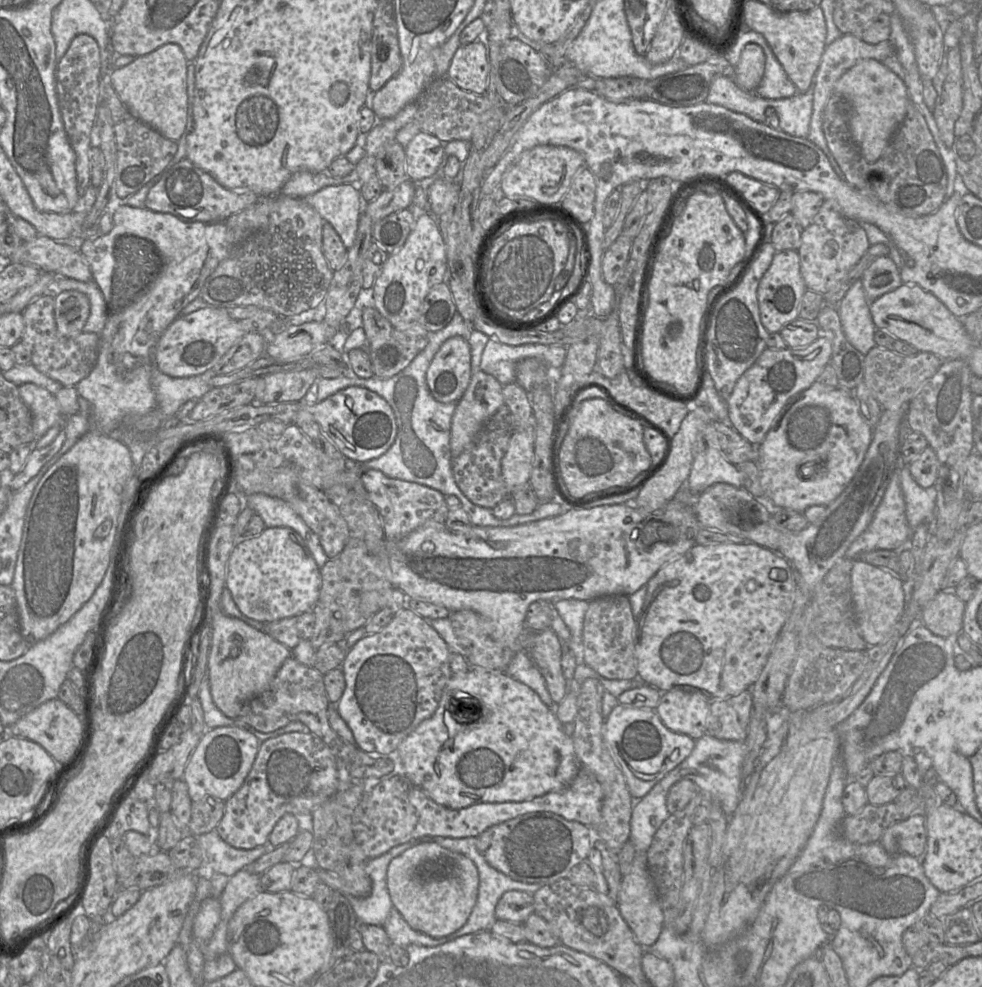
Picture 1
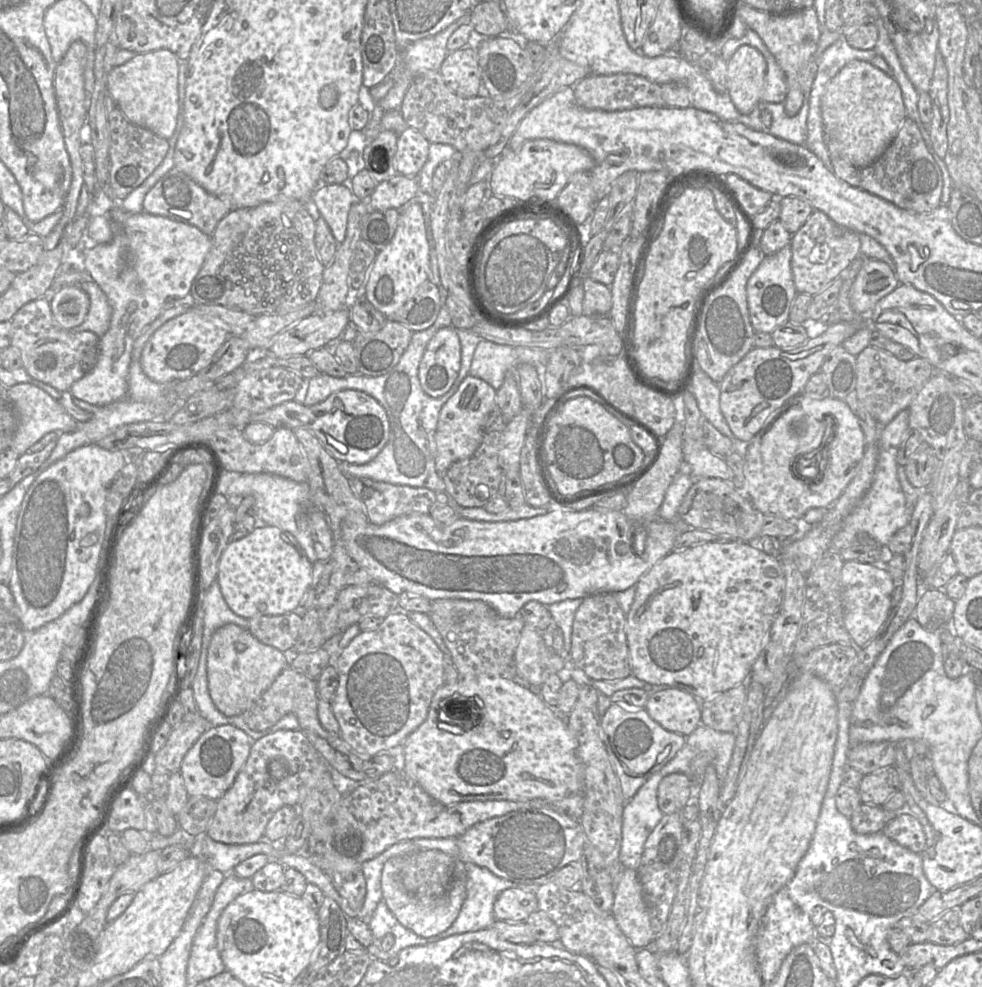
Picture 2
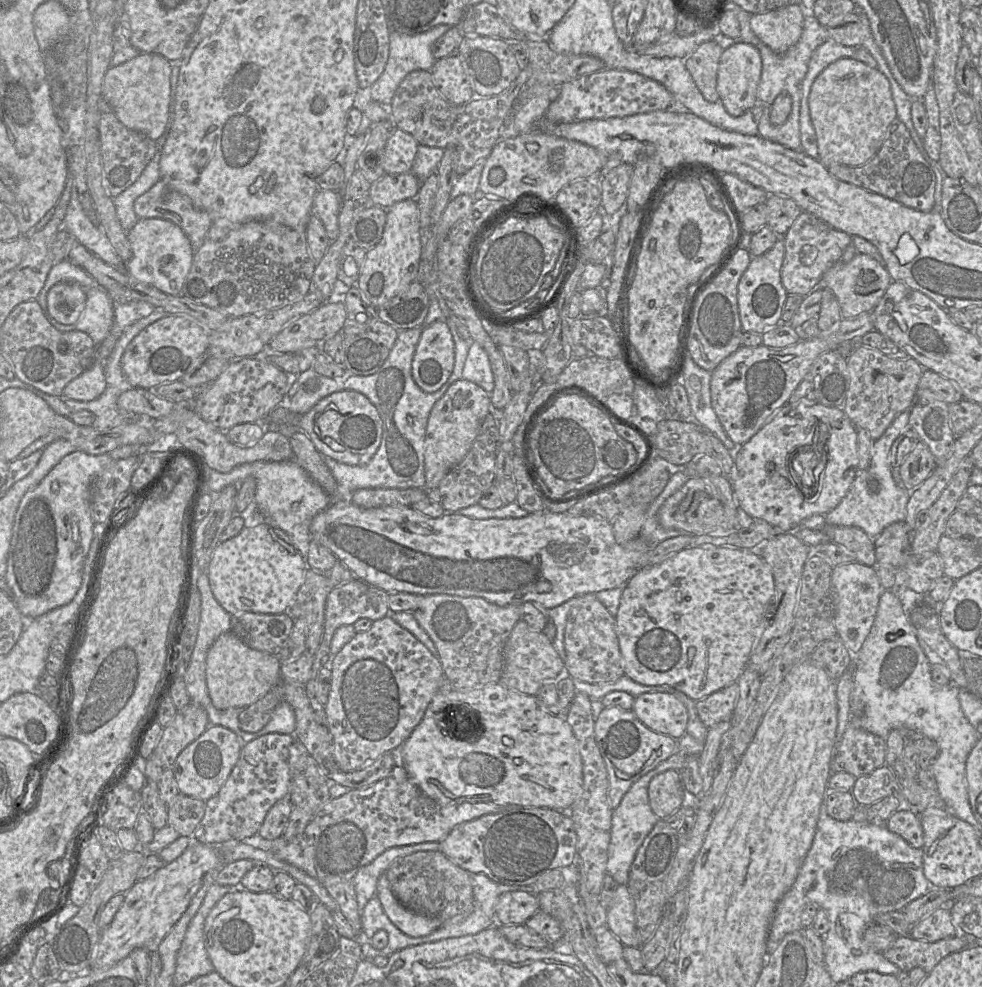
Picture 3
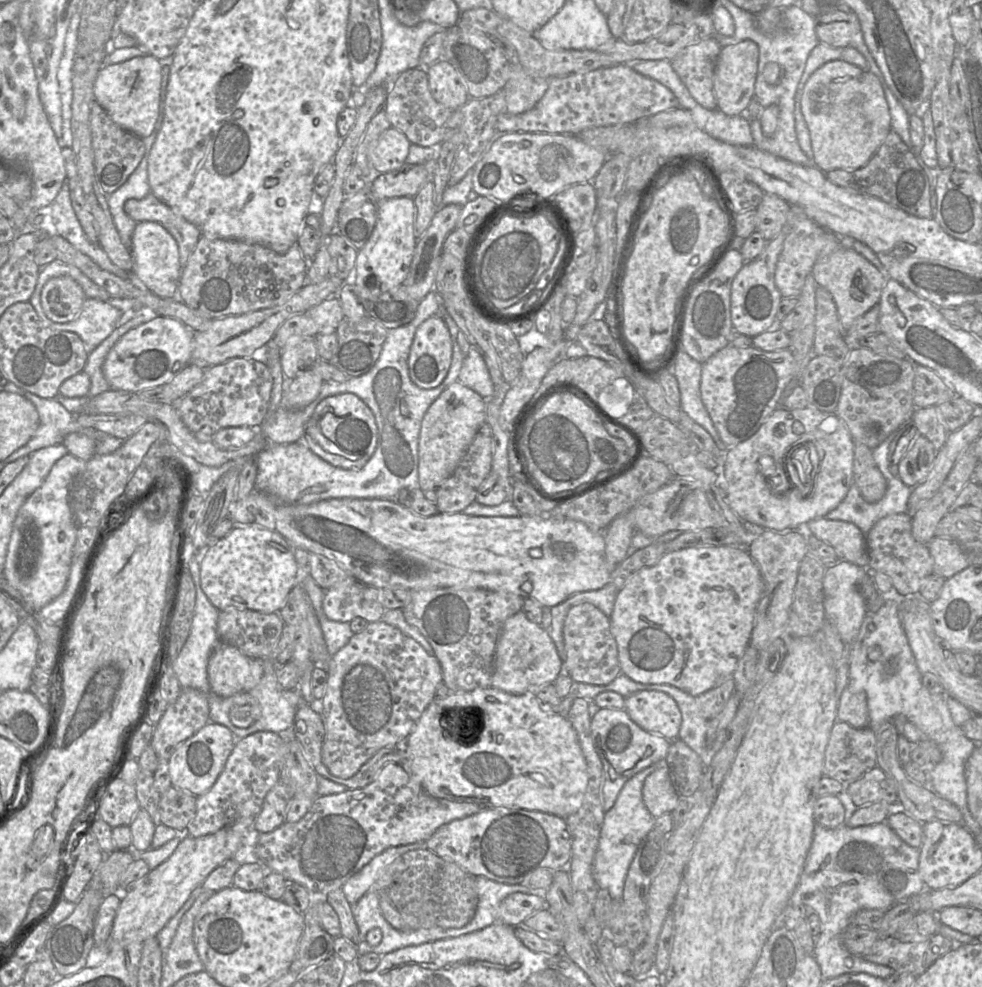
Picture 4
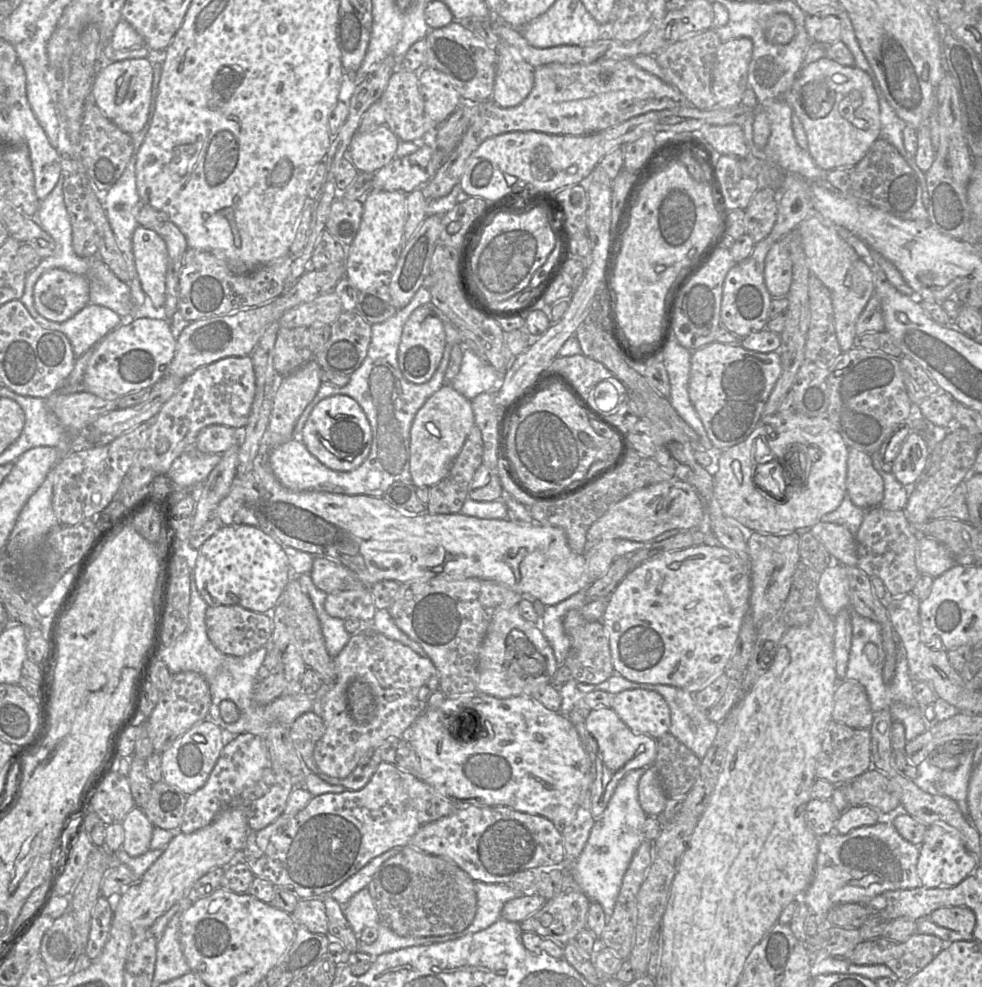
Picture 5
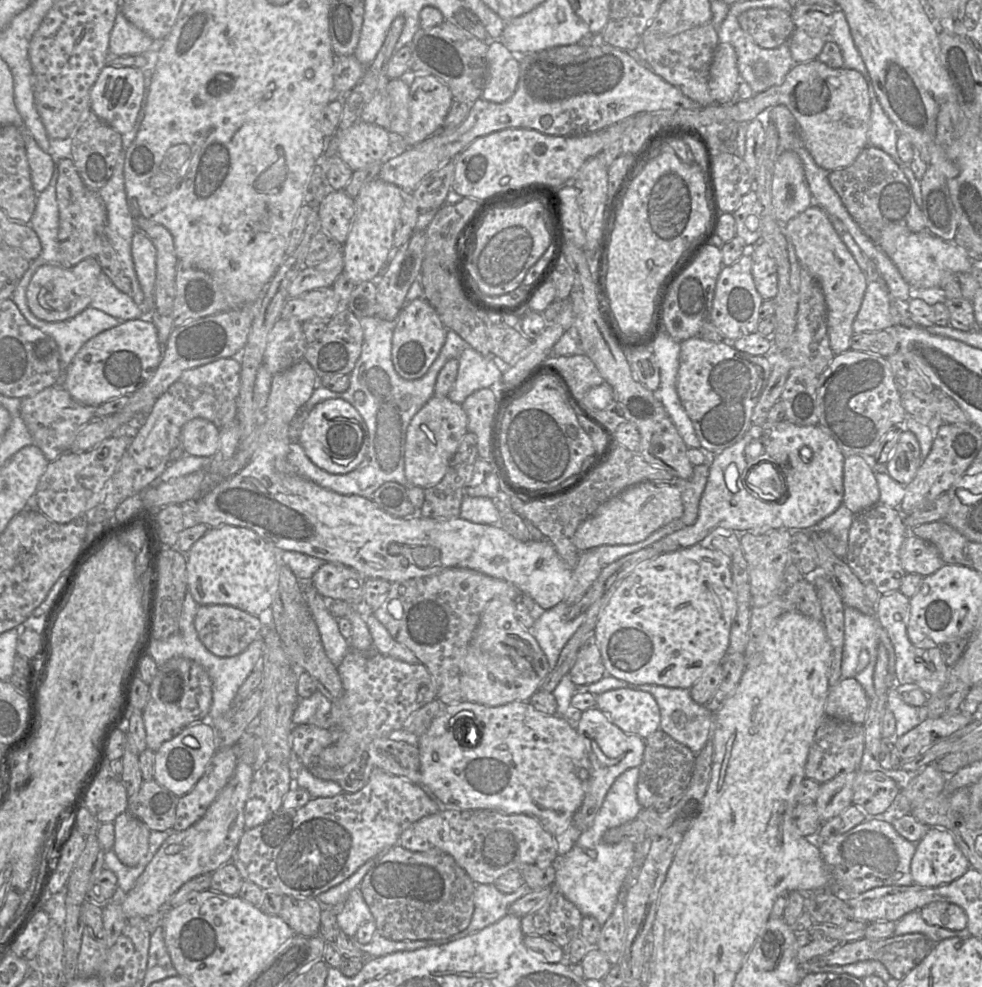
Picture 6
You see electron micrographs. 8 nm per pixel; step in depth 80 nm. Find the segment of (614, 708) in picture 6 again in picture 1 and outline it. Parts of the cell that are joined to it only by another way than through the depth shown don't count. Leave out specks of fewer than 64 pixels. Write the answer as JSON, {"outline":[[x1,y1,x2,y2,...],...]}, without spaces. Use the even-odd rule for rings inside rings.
{"outline":[[672,689,661,692,655,712,669,730,697,740,707,733,710,701,700,691]]}

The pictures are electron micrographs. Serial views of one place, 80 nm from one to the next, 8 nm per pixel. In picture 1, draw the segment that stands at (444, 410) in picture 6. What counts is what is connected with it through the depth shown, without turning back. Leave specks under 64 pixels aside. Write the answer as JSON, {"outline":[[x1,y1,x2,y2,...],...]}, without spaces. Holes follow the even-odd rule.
{"outline":[[480,368,474,371,463,396,457,401,450,427,452,456,460,454,482,425,503,403,503,385]]}

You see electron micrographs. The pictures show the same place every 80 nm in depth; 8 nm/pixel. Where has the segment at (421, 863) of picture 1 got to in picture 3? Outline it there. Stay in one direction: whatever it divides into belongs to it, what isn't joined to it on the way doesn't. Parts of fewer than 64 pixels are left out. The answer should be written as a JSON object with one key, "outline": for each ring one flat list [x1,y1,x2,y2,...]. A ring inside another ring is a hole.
{"outline":[[386,874,377,883,376,896,390,921,404,934,411,937,429,935,442,925,442,920,415,913,404,907,393,895]]}

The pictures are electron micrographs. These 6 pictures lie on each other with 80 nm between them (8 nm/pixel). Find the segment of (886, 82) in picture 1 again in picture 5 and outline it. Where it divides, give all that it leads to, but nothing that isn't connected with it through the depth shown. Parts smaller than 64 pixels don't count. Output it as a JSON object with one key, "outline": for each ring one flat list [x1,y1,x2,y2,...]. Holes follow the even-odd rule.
{"outline":[[822,58,803,66,793,85,780,97,788,103,802,123,808,142,808,153,821,170,850,168,861,161,873,143,880,138,880,106,872,78,860,68,843,66]]}

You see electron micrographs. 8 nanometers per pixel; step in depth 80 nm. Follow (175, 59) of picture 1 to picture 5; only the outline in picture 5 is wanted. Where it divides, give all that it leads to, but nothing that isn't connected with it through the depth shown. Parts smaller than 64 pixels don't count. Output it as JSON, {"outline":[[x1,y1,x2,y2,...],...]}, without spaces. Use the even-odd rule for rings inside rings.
{"outline":[[148,59,111,62,97,72,91,99,103,114,128,134,137,134,151,119,153,67]]}

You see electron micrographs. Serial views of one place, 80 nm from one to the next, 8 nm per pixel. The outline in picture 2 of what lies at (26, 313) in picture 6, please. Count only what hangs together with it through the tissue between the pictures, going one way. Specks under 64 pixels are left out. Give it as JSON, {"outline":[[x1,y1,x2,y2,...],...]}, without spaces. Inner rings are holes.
{"outline":[[93,280,82,281,78,286,89,296,90,307,84,321,68,331,74,333,91,331,101,338,111,321,112,309,107,296]]}

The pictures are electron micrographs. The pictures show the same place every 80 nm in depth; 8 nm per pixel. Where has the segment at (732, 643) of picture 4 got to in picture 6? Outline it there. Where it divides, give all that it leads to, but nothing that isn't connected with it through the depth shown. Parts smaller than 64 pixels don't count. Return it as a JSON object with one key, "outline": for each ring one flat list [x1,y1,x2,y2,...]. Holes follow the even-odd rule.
{"outline":[[696,544,638,564,605,603,594,636,607,675,632,684,690,689,710,665,720,664,727,654,736,612,730,559,721,551]]}

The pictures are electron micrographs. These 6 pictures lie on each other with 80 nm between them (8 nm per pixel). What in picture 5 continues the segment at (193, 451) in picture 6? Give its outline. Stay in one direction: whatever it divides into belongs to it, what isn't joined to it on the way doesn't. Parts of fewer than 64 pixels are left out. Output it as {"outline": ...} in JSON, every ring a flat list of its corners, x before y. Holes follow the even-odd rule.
{"outline":[[209,425,203,428,195,441,195,448,206,454,222,454,235,444,241,445,242,430,224,425]]}

